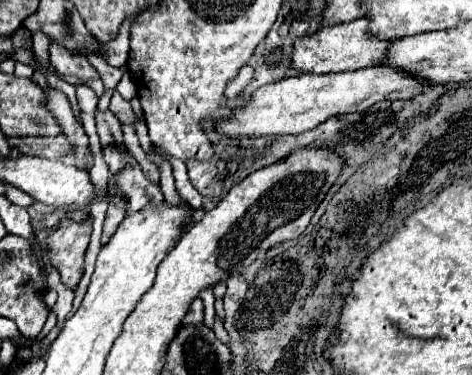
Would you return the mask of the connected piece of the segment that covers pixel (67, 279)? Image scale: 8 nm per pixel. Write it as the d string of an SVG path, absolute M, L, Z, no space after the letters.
M91 219L85 223L63 221L45 241L45 251L51 265L59 271L61 283L75 289L83 277L83 255L89 245Z

